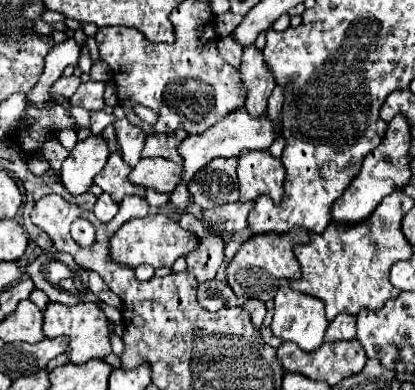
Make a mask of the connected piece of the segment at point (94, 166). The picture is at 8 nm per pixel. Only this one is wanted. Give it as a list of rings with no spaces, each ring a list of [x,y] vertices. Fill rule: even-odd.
[[[89,136],[87,140],[79,142],[71,150],[71,156],[63,162],[59,176],[61,184],[67,188],[71,196],[89,192],[95,174],[103,170],[107,158],[109,158],[107,142],[101,136]]]

